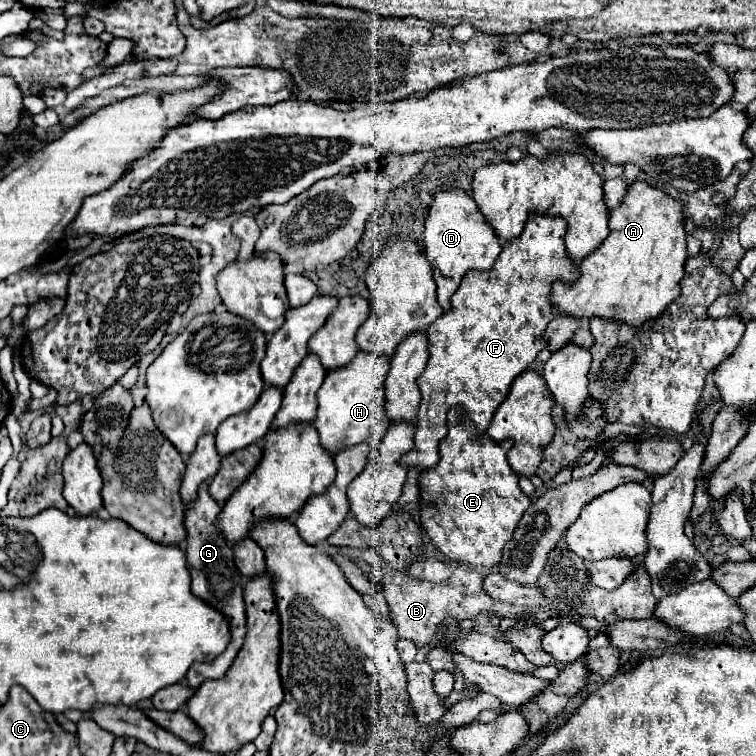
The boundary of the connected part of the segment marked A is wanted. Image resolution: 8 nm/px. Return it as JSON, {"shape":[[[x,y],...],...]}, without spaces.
{"shape":[[[644,180],[630,184],[620,206],[610,210],[610,234],[608,238],[580,262],[580,278],[572,284],[556,280],[552,286],[552,304],[556,312],[574,316],[580,320],[590,320],[594,316],[606,320],[622,320],[630,326],[642,326],[646,320],[654,320],[664,312],[664,308],[678,296],[680,280],[684,278],[686,262],[686,230],[684,230],[684,208],[664,190],[658,190]]]}

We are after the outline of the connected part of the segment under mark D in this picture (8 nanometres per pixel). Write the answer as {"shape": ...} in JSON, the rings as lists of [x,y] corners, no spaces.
{"shape":[[[442,188],[434,194],[422,240],[426,246],[426,258],[434,270],[434,280],[438,286],[438,304],[442,306],[442,310],[450,308],[450,298],[458,290],[464,274],[472,268],[492,268],[494,260],[502,250],[500,240],[492,232],[492,226],[484,220],[484,214],[472,200],[472,194],[462,188]]]}

